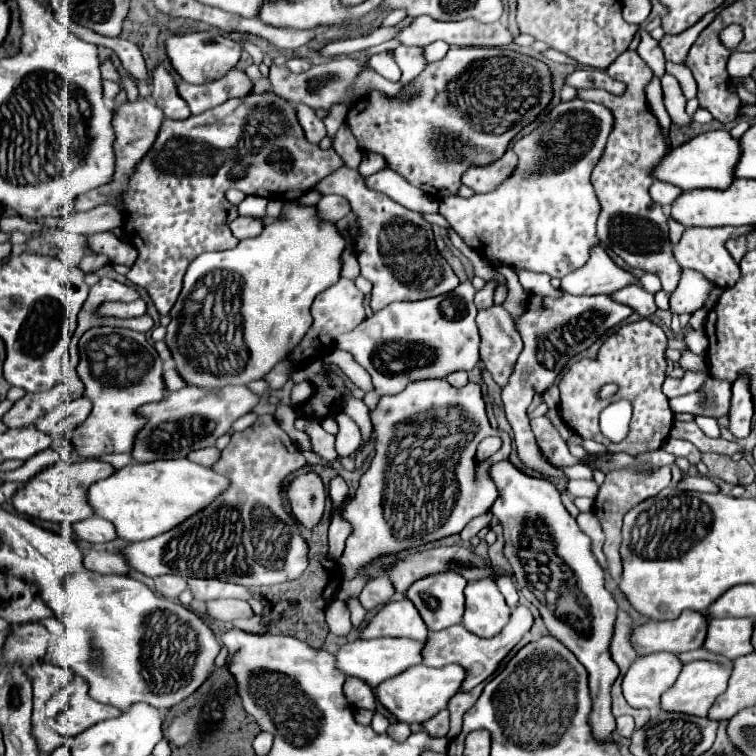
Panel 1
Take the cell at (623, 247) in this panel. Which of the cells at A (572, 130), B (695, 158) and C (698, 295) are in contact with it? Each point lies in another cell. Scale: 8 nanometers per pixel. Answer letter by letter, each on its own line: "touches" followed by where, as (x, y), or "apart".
A: touches (599, 159)
B: touches (656, 166)
C: touches (678, 282)

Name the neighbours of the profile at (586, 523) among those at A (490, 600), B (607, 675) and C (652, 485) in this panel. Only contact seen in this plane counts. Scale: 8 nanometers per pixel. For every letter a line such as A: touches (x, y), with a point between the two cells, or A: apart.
A: apart
B: touches (590, 543)
C: touches (604, 540)

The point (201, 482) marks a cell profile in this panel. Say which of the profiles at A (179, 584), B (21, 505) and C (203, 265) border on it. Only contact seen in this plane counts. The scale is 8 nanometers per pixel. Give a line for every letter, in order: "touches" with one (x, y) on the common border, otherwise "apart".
A: apart
B: touches (90, 486)
C: apart

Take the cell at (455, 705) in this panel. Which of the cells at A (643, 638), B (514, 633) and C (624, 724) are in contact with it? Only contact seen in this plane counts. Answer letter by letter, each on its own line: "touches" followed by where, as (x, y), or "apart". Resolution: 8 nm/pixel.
A: apart
B: touches (468, 690)
C: apart

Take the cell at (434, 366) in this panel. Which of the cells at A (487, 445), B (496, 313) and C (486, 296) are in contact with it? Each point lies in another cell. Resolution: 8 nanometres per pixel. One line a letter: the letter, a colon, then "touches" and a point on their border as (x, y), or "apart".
A: apart
B: touches (478, 333)
C: touches (474, 302)

